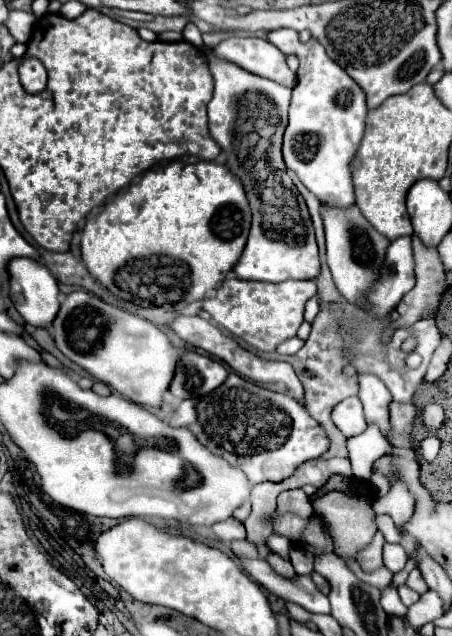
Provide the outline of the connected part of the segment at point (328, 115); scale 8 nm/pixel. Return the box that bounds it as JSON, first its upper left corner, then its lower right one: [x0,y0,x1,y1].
[267,28,369,208]

